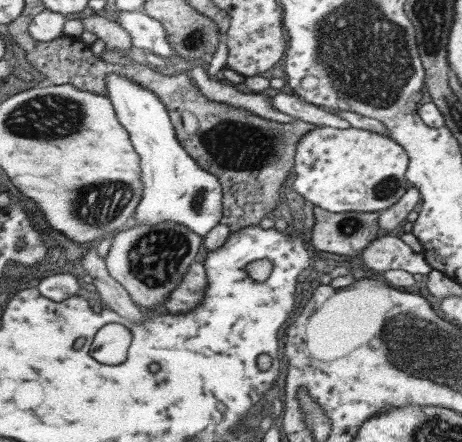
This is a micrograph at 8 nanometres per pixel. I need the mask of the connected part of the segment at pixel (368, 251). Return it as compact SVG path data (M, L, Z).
M390 235L373 240L358 258L359 267L371 270L404 270L409 274L425 276L431 269L423 253L411 251L399 236Z

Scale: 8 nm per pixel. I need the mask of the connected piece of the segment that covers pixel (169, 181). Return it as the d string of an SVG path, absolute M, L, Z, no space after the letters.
M115 72L108 76L108 96L142 158L145 193L134 214L136 226L170 221L191 228L203 238L207 237L224 218L224 190L218 175L205 170L179 142L170 111L153 90L135 82L130 75Z

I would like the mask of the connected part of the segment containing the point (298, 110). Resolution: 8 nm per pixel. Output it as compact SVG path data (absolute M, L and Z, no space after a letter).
M286 89L270 98L270 102L278 111L294 119L315 124L318 127L346 129L350 127L347 120L335 116L333 112L303 101L292 91Z

